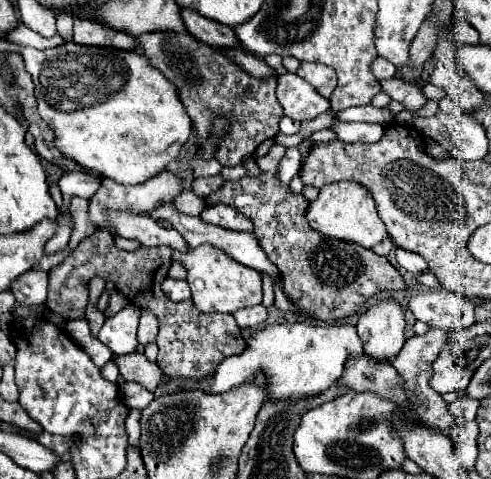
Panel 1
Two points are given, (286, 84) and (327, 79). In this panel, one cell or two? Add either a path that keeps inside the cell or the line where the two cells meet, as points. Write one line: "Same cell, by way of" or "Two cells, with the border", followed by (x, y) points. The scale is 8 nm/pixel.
Two cells, with the border (296, 73), (297, 75), (299, 75), (299, 77), (302, 77), (305, 81), (307, 81), (307, 83), (310, 83), (323, 97), (330, 99)

